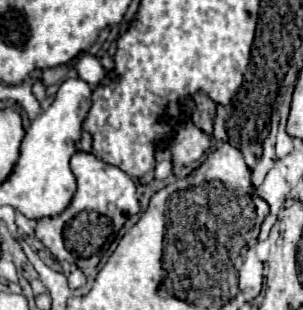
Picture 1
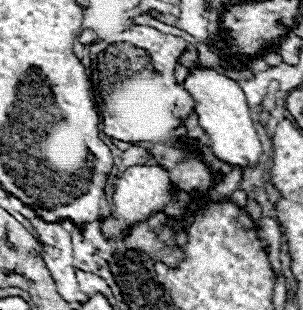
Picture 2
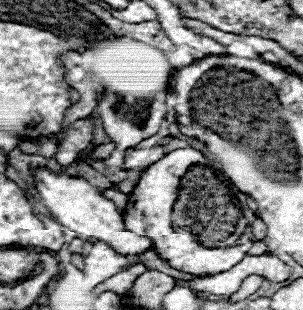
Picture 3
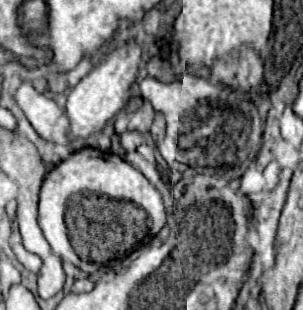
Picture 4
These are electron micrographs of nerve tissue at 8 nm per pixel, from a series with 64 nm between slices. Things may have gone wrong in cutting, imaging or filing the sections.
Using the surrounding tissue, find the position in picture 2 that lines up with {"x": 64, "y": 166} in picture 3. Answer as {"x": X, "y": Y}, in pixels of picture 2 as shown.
{"x": 227, "y": 180}

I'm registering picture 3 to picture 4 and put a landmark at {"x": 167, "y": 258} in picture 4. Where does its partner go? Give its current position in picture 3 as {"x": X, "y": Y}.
{"x": 238, "y": 145}

